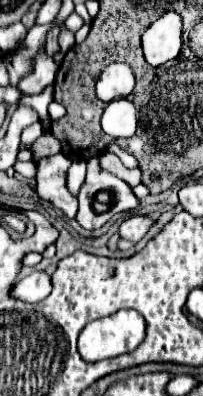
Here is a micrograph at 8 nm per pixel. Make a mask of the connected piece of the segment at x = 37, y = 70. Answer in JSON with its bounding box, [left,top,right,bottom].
[18,47,58,95]

